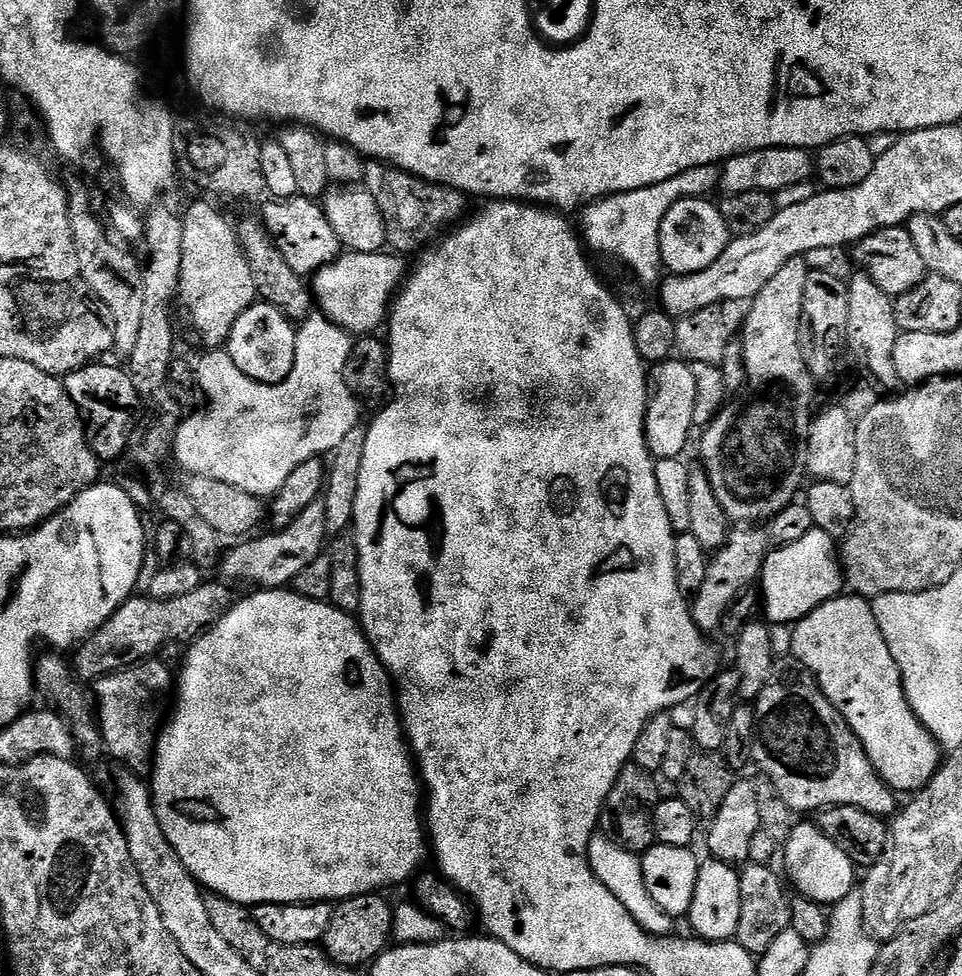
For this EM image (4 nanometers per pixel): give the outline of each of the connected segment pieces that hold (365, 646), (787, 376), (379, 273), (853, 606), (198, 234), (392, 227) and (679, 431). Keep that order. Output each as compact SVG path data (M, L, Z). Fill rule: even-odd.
M256 590L253 596L245 600L237 599L229 612L223 616L213 628L202 633L197 640L193 640L187 649L183 667L178 672L178 691L174 696L174 707L170 712L170 719L166 727L161 731L156 741L154 753L154 767L151 769L150 787L152 789L152 801L158 814L158 822L182 866L194 877L201 889L209 893L230 898L230 902L255 906L258 904L315 904L317 902L339 902L349 900L355 896L365 896L367 892L379 893L380 888L392 888L395 884L404 884L413 879L421 871L420 863L424 855L429 855L430 844L426 839L426 816L422 811L422 780L418 775L418 765L413 757L412 749L408 743L408 737L404 735L404 722L402 713L398 707L398 692L394 687L394 681L384 668L384 663L377 658L372 643L364 637L364 630L360 627L360 621L351 612L344 612L331 602L302 598L297 592L291 590Z
M802 256L790 258L790 262L786 262L786 266L782 266L782 270L778 270L778 274L774 274L774 278L770 278L770 282L766 282L766 286L762 286L762 290L758 295L753 296L746 308L744 317L744 331L742 339L744 341L744 357L746 358L746 374L748 382L743 389L744 397L741 400L725 403L720 409L715 420L703 429L700 440L700 456L702 467L710 478L710 484L714 486L714 492L718 498L718 502L722 502L722 510L726 510L729 521L735 522L740 526L760 526L765 522L774 519L782 510L786 510L786 506L790 506L797 499L796 496L805 487L804 480L808 476L808 439L810 438L810 430L812 429L812 421L814 419L814 411L812 407L816 404L816 387L818 381L808 368L808 363L804 357L804 348L800 345L800 319L802 318L802 298L806 294L806 278L810 271L809 261Z
M384 250L376 253L345 251L340 259L314 277L314 300L319 311L353 334L372 334L377 331L375 328L383 329L390 315L390 305L406 279L406 268L404 272L400 260L403 259L399 255Z
M855 594L838 595L806 614L806 618L797 620L792 628L791 655L812 671L818 686L826 698L830 698L842 718L846 718L862 742L870 762L876 767L876 773L888 783L889 788L900 794L915 794L928 785L930 778L934 778L941 766L942 749L914 714L908 695L904 692L904 679L898 670L898 662L894 662L890 646L886 646L886 638L882 638L878 618L874 618L871 603L865 597Z
M200 198L192 209L183 213L184 233L182 234L182 274L180 275L179 299L184 300L188 307L188 316L196 327L196 332L208 343L207 347L212 350L227 345L230 334L234 330L234 322L242 318L242 314L257 303L258 295L255 286L254 274L250 272L250 262L246 259L243 246L239 242L237 229L233 221L230 222L218 209L213 201L208 198Z
M365 163L362 188L373 196L382 212L387 247L396 254L419 253L427 249L433 242L453 231L469 215L470 200L465 193L445 184L435 184L429 180L421 180L418 176L411 176L409 172L403 172L393 164Z
M679 359L664 360L655 365L650 372L650 399L648 413L644 423L644 433L648 450L656 460L680 458L685 454L684 447L694 435L694 398L698 398L698 389L694 383L692 365Z

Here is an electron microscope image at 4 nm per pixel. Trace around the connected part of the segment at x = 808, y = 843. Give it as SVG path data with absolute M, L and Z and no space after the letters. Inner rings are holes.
M797 823L793 827L790 838L787 844L783 845L782 848L782 860L784 856L784 868L783 871L788 871L787 879L792 879L791 887L795 889L799 895L810 898L814 902L825 906L831 906L839 902L842 898L846 898L850 893L857 887L858 876L856 880L856 872L858 872L857 865L852 863L852 860L847 856L844 851L834 843L831 838L819 826L815 823L812 824L800 824Z

